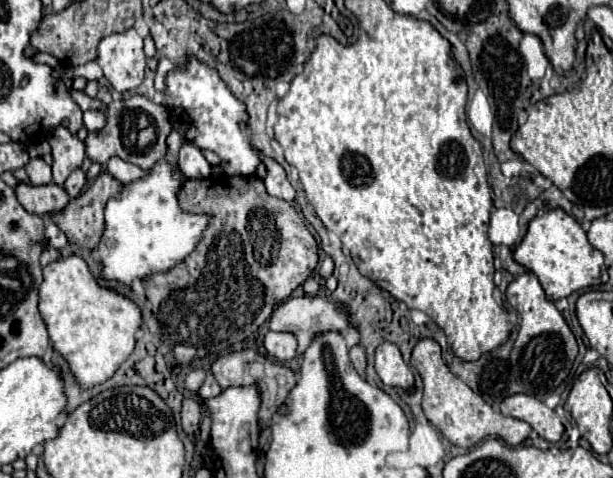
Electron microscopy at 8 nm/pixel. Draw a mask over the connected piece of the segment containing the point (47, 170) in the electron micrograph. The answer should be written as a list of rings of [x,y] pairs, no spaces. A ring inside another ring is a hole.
[[[31,159],[25,165],[25,171],[33,185],[47,185],[53,180],[51,165],[47,165],[43,159]]]

